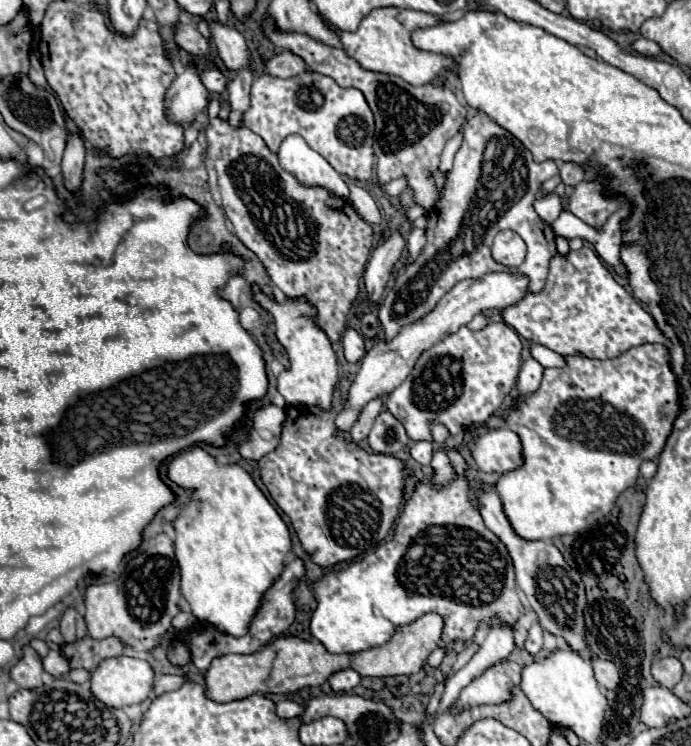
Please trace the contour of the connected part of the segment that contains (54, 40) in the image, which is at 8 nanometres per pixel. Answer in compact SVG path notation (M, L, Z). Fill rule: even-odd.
M52 2L40 24L42 68L46 80L50 80L50 88L60 96L66 114L76 122L76 126L92 146L106 148L114 158L120 158L124 154L146 154L162 160L184 150L184 128L168 120L168 112L164 106L166 90L176 78L176 72L166 56L156 22L142 20L142 24L148 26L138 26L130 40L122 42L122 36L116 36L116 32L108 30L100 10L72 2Z

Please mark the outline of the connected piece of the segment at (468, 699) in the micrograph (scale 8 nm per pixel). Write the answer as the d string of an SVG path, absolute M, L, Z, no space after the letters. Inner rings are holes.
M512 660L498 662L490 666L480 678L472 680L470 686L462 688L458 700L448 708L456 716L456 712L462 712L472 706L480 704L502 704L512 698L512 688L520 684L520 664Z

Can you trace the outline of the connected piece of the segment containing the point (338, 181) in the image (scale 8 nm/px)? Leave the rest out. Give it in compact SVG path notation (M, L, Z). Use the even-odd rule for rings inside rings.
M286 136L278 148L278 160L284 170L294 174L306 186L322 186L334 196L348 198L348 186L340 174L326 162L324 156L314 152L302 136Z

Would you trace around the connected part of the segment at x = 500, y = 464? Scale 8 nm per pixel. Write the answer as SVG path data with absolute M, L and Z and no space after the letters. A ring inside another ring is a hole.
M510 428L484 432L474 442L472 458L482 472L512 472L524 462L520 436Z

